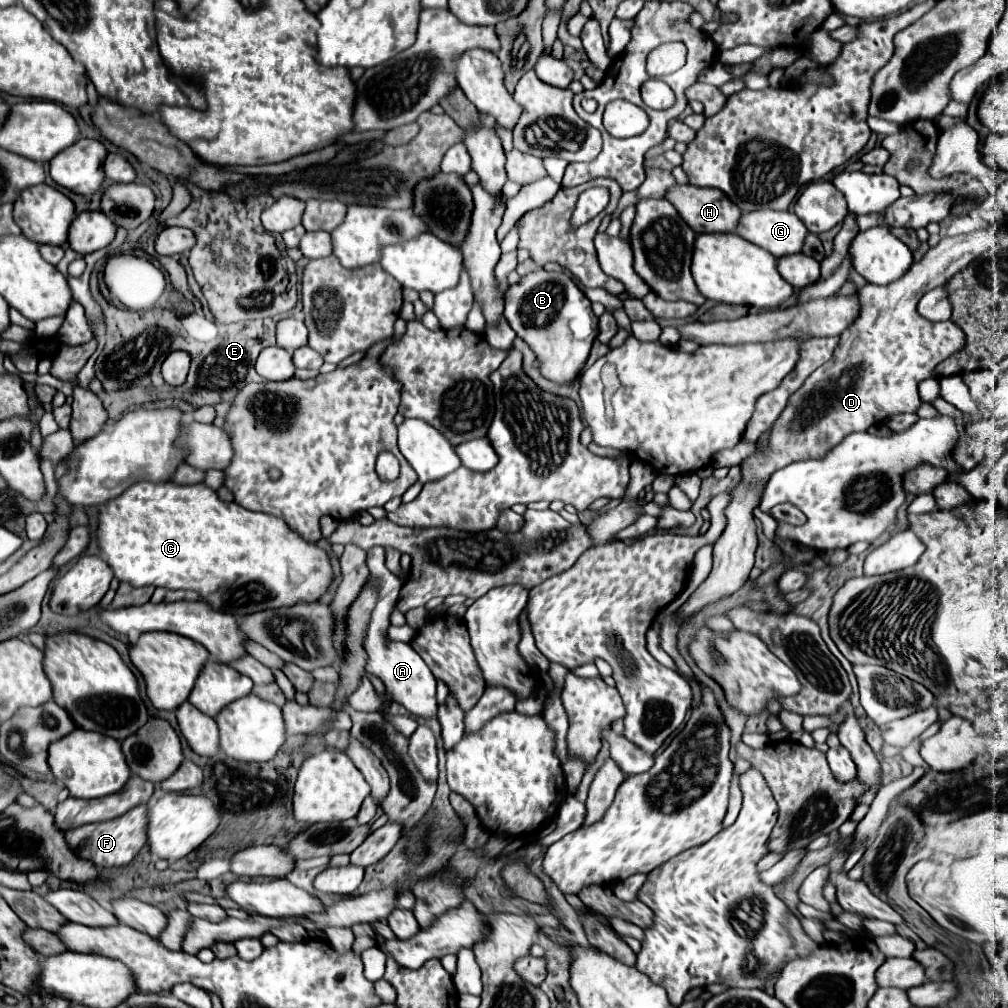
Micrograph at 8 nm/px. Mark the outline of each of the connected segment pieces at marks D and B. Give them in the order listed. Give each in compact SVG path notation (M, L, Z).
M980 231L944 237L896 283L884 287L866 283L858 291L858 317L840 335L832 359L820 365L790 397L770 431L768 455L764 459L758 453L750 455L740 465L742 475L762 481L762 477L770 477L784 465L826 455L848 433L866 431L896 413L916 413L922 403L918 383L928 379L940 361L964 345L964 333L952 321L928 321L916 311L916 305L928 289L946 283L958 269L964 269L972 259L992 247L992 237Z
M540 269L522 277L506 293L504 317L516 335L536 353L540 375L560 385L572 383L590 357L598 329L590 301L572 281L570 273L548 273Z

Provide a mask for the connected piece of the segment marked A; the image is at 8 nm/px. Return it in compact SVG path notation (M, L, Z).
M370 549L368 551L366 563L368 563L368 569L370 569L370 585L376 589L378 601L376 601L376 607L370 615L370 621L368 621L368 627L366 627L366 637L364 637L364 649L368 653L366 673L382 679L382 683L386 685L386 693L392 701L404 705L416 717L428 719L428 717L434 717L436 711L438 711L436 677L432 677L432 671L428 669L424 659L420 659L420 655L408 643L388 639L390 615L392 615L396 603L398 603L398 593L400 593L402 581L388 571L388 567L384 565L384 559L386 559L384 549Z

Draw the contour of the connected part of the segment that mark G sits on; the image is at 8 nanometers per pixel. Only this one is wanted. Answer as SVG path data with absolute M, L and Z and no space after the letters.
M752 211L744 213L736 229L746 241L764 247L774 257L800 253L808 237L806 225L792 211Z

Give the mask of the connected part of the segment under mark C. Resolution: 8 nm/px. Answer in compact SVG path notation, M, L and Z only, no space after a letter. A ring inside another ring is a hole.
M138 481L130 485L128 491L98 507L96 541L118 581L130 583L132 587L154 585L166 589L190 589L200 593L212 609L230 615L290 607L298 601L314 603L332 581L328 555L316 543L304 541L280 517L220 501L216 491L202 483L176 485L172 481Z

